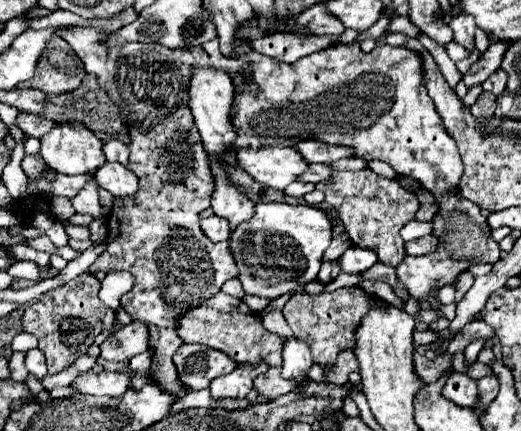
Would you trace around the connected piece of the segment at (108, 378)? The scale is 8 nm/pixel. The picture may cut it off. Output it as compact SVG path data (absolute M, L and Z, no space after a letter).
M102 371L98 375L82 373L74 379L72 387L88 395L122 397L130 387L130 379L132 379L130 373L124 373L124 371Z

